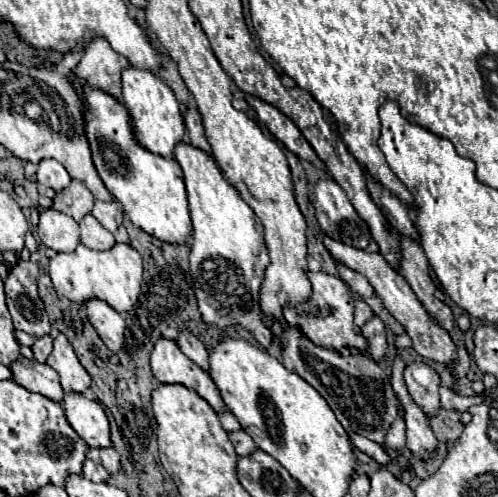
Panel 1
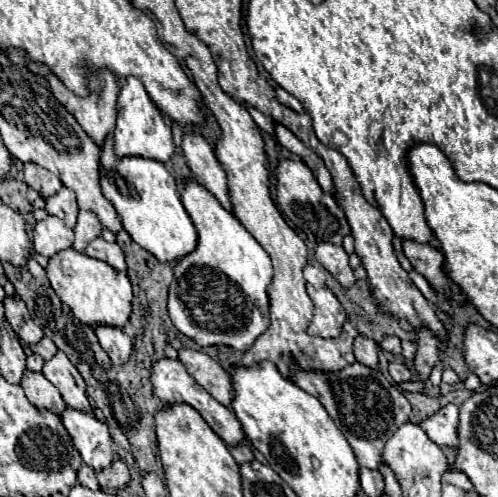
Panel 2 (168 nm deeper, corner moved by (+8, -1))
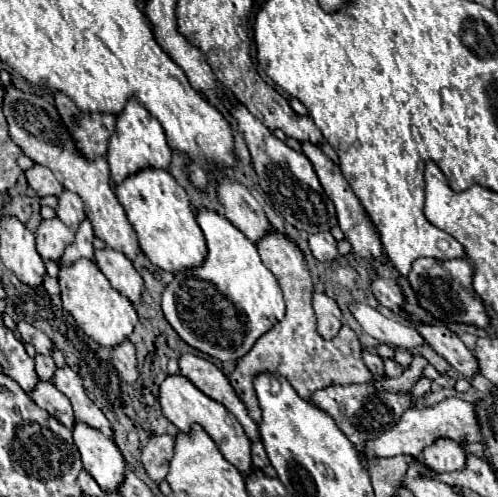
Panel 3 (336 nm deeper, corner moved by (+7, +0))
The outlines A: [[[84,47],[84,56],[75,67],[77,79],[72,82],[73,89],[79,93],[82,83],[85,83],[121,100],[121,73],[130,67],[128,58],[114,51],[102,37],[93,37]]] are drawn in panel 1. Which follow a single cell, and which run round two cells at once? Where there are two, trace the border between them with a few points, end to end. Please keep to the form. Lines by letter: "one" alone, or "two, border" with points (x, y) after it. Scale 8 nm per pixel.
A: one

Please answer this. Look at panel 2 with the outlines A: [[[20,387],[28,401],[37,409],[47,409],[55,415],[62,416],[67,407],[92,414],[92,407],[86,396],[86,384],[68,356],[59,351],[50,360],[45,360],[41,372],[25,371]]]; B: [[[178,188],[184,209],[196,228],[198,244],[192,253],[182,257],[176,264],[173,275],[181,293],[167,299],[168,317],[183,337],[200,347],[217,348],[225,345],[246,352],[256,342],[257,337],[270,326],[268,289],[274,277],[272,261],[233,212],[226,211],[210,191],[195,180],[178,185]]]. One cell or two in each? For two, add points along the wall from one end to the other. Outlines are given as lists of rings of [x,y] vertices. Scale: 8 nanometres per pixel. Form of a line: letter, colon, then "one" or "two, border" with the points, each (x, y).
A: two, border (41, 372), (61, 394), (67, 406)
B: one

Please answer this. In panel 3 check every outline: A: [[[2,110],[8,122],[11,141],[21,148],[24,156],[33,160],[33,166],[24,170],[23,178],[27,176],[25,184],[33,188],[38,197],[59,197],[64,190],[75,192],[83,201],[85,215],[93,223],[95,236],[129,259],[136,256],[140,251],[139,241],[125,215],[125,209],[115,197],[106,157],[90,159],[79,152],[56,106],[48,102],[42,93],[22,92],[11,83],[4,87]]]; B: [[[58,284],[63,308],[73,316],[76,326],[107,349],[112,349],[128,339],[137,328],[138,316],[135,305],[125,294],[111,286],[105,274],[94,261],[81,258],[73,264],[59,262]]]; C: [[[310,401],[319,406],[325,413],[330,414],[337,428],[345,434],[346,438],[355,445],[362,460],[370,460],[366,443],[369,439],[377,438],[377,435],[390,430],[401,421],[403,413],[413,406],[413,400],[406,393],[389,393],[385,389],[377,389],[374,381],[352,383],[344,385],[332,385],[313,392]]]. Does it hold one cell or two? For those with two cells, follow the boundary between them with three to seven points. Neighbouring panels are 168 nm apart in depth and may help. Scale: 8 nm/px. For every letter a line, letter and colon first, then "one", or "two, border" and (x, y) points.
A: two, border (33, 163), (45, 165), (66, 189)
B: one
C: one

